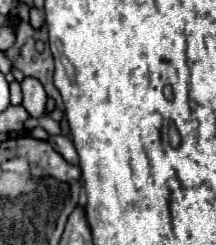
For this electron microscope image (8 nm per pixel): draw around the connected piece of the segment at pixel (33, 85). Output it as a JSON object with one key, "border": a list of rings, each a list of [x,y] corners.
{"border":[[[25,78],[21,82],[21,88],[23,88],[23,108],[29,112],[31,118],[41,118],[45,114],[47,102],[47,94],[41,82],[37,82],[35,78]]]}

